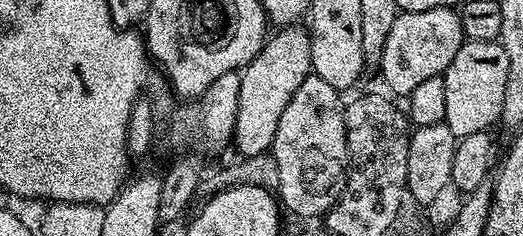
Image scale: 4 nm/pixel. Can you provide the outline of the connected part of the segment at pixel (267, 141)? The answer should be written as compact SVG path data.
M277 27L265 39L260 53L239 73L238 114L231 143L236 144L241 157L262 155L271 149L274 134L278 134L278 122L290 98L294 98L294 90L302 86L306 77L313 75L310 58L312 33L307 27L302 27Z

